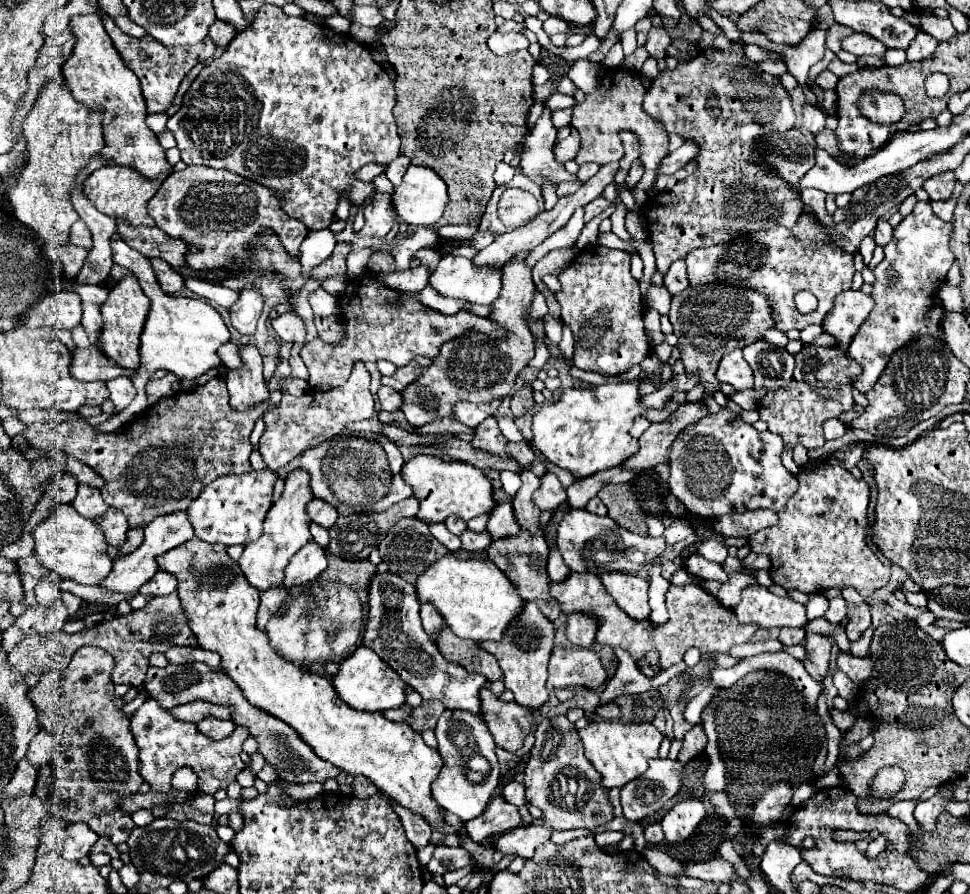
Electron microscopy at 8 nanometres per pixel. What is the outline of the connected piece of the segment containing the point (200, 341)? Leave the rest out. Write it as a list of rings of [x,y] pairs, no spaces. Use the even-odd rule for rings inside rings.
[[[118,232],[112,234],[112,260],[124,268],[128,268],[140,282],[144,294],[150,298],[150,310],[144,322],[144,330],[140,336],[140,366],[138,370],[130,376],[137,390],[137,396],[131,404],[112,417],[110,420],[96,425],[98,432],[108,433],[117,430],[125,424],[134,420],[148,409],[145,386],[148,378],[156,370],[170,370],[176,376],[174,392],[178,392],[180,380],[196,380],[210,368],[220,368],[222,360],[218,358],[218,348],[230,340],[230,332],[222,320],[222,316],[204,300],[192,300],[192,298],[178,298],[178,296],[168,296],[162,292],[162,288],[156,282],[156,276],[152,272],[150,260],[130,248]]]

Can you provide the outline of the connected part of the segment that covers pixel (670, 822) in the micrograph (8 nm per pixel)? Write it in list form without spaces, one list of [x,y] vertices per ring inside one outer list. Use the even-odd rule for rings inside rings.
[[[688,798],[688,800],[678,802],[660,822],[666,842],[680,844],[680,842],[688,840],[696,832],[698,824],[704,820],[704,816],[706,816],[706,810],[704,810],[702,800]]]

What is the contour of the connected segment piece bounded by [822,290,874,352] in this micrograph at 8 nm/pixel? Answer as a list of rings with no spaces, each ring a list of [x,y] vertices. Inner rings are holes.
[[[846,290],[834,300],[832,310],[826,314],[826,320],[822,322],[824,332],[832,334],[838,340],[834,348],[846,352],[854,332],[858,332],[862,320],[866,320],[872,308],[874,300],[860,290]]]

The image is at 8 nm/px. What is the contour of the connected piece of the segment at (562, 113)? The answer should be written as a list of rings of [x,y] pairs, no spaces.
[[[564,108],[564,110],[556,110],[552,112],[552,124],[554,128],[564,128],[570,124],[572,118],[572,108]]]

